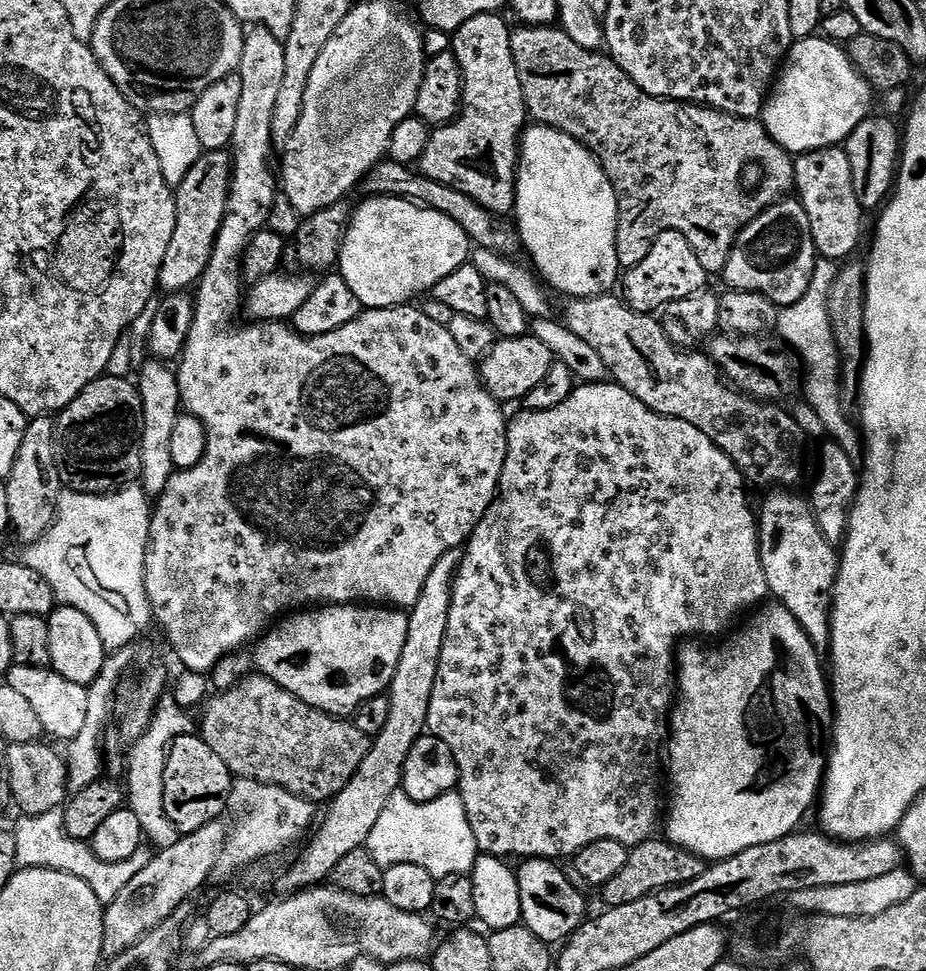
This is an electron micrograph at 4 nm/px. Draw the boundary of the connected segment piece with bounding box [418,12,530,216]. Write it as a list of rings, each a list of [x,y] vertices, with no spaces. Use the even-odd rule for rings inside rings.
[[[494,12],[478,14],[478,18],[470,18],[451,37],[450,50],[456,55],[464,79],[464,102],[460,115],[455,120],[439,125],[432,132],[430,142],[418,161],[418,168],[426,178],[434,178],[434,182],[454,186],[454,190],[462,190],[462,194],[474,198],[474,202],[478,202],[483,208],[498,216],[508,216],[516,207],[520,137],[523,136],[530,117],[512,53],[513,29],[508,28],[502,17],[503,15]]]

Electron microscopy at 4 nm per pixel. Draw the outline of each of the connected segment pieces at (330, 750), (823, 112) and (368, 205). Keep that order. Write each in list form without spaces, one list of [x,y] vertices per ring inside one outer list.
[[[249,674],[232,688],[217,691],[207,701],[204,712],[204,741],[226,762],[233,777],[242,780],[257,780],[263,784],[273,784],[279,788],[298,794],[303,800],[330,802],[354,778],[354,770],[362,766],[362,758],[372,745],[372,737],[362,734],[355,722],[348,718],[331,716],[329,712],[318,710],[302,698],[290,694],[269,676]]]
[[[817,34],[795,41],[792,49],[788,51],[772,91],[764,102],[762,123],[770,138],[774,138],[774,142],[778,142],[778,146],[782,146],[787,152],[799,154],[819,148],[835,148],[843,145],[848,135],[873,111],[872,95],[872,85],[852,63],[847,51],[834,41]]]
[[[368,196],[360,205],[355,205],[352,221],[344,235],[344,245],[340,247],[338,274],[350,286],[350,290],[354,290],[361,309],[398,308],[411,305],[416,299],[419,301],[425,294],[431,293],[432,288],[442,282],[442,278],[454,274],[458,266],[469,263],[468,248],[470,241],[466,230],[462,230],[454,218],[446,218],[446,214],[422,204],[414,204],[411,200]]]

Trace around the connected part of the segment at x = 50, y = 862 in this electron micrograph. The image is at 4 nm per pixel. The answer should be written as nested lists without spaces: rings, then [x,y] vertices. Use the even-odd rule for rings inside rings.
[[[55,808],[37,816],[21,815],[20,821],[14,827],[16,838],[16,863],[20,868],[49,868],[66,874],[74,874],[94,890],[98,902],[107,906],[118,898],[120,891],[126,887],[143,868],[150,866],[154,852],[151,847],[141,846],[134,850],[130,858],[122,858],[122,862],[102,862],[98,854],[94,854],[91,843],[70,838],[66,834],[64,814],[60,808]]]

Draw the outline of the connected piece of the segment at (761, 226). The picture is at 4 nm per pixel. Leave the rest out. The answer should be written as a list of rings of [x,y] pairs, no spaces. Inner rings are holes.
[[[785,198],[762,210],[758,218],[740,231],[728,259],[728,268],[736,271],[732,276],[733,285],[763,292],[777,306],[785,306],[798,302],[810,290],[817,259],[814,234],[810,234],[810,217],[799,199]]]

